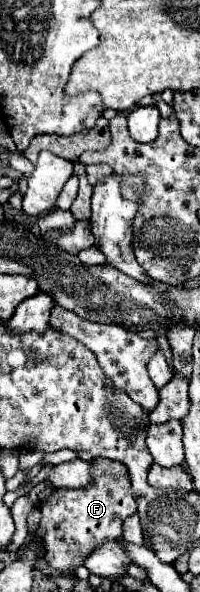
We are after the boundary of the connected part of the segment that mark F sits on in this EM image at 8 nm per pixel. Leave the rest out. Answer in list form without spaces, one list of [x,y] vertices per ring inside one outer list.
[[[96,458],[92,476],[94,480],[86,488],[60,488],[46,504],[40,506],[40,538],[44,558],[58,572],[74,572],[94,546],[104,540],[118,538],[122,534],[122,522],[136,514],[136,500],[124,464],[108,458]]]

